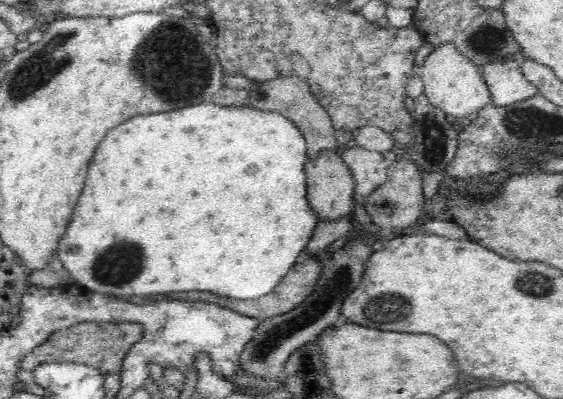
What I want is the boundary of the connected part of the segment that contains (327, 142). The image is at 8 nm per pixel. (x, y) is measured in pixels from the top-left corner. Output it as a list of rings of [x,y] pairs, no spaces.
[[[277,77],[266,80],[250,80],[249,91],[246,101],[255,108],[261,110],[273,110],[281,112],[283,116],[295,122],[306,139],[306,148],[308,157],[314,158],[321,150],[336,149],[338,145],[335,137],[335,126],[327,108],[315,99],[315,95],[311,93],[311,87],[307,83],[307,79],[303,77]]]

